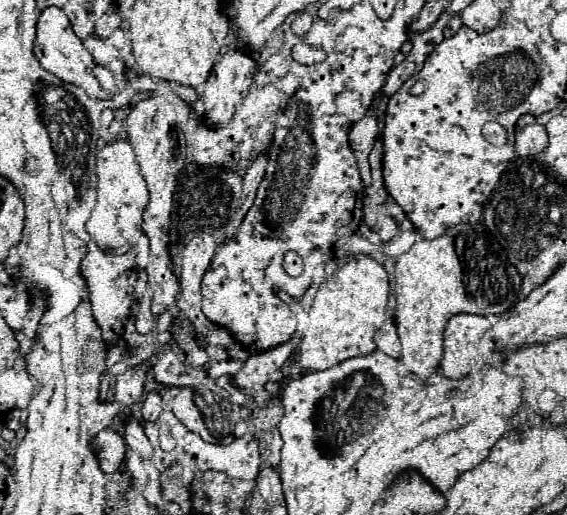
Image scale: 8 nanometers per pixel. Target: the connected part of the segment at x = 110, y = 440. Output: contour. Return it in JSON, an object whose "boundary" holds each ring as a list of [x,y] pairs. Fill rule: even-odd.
{"boundary":[[[104,428],[92,438],[92,452],[96,452],[102,472],[114,472],[126,454],[126,444],[122,436],[111,428]]]}

